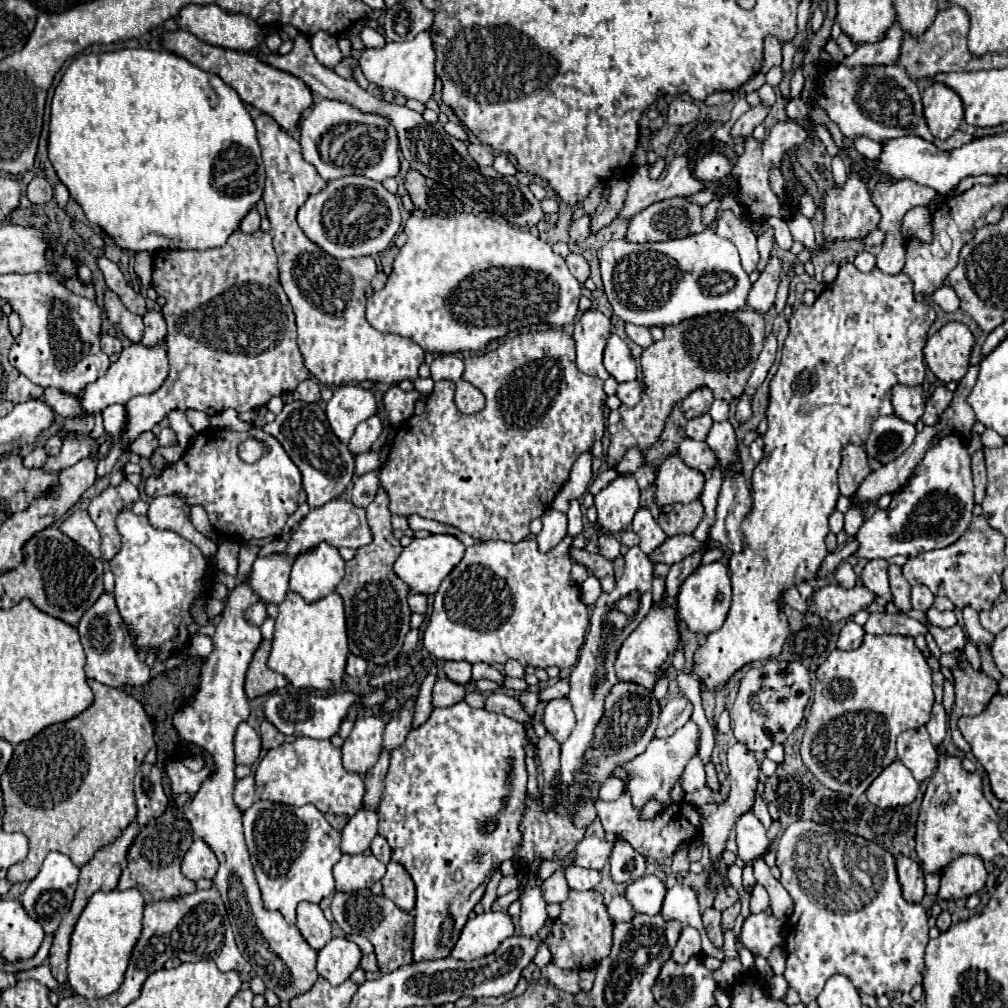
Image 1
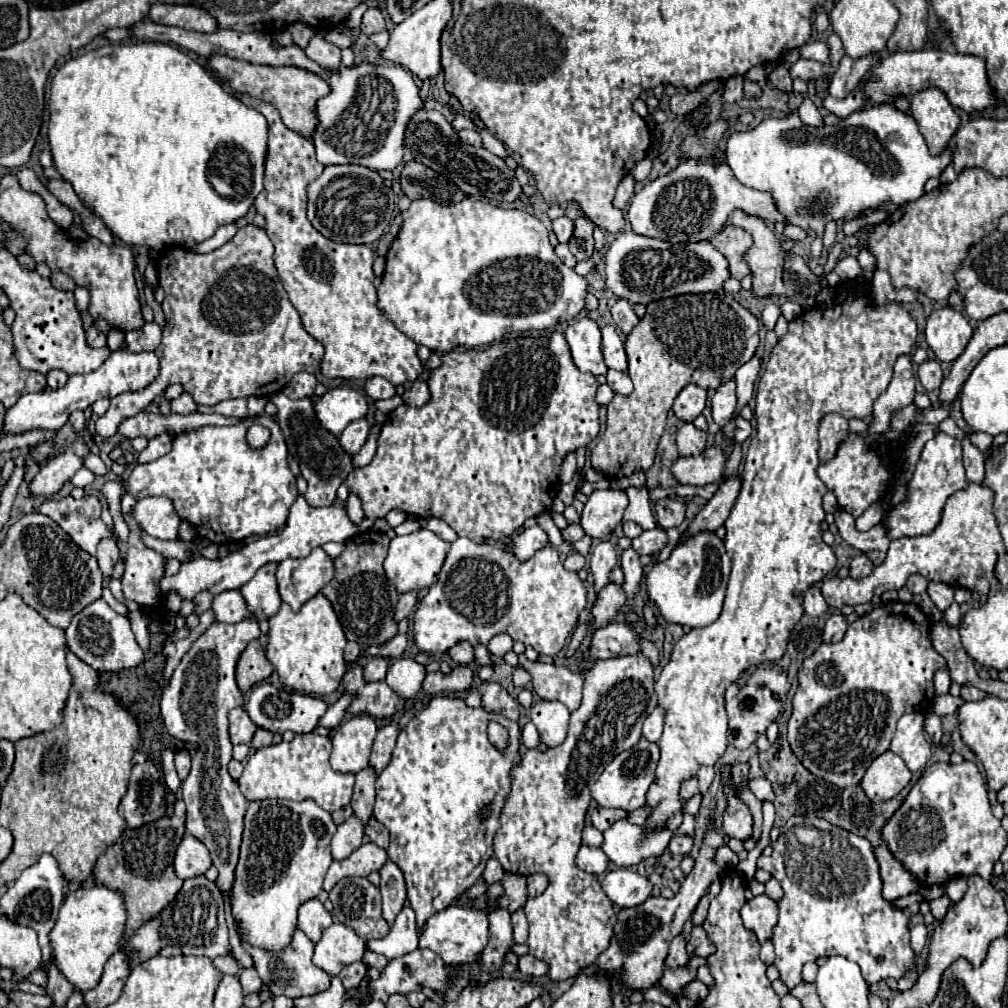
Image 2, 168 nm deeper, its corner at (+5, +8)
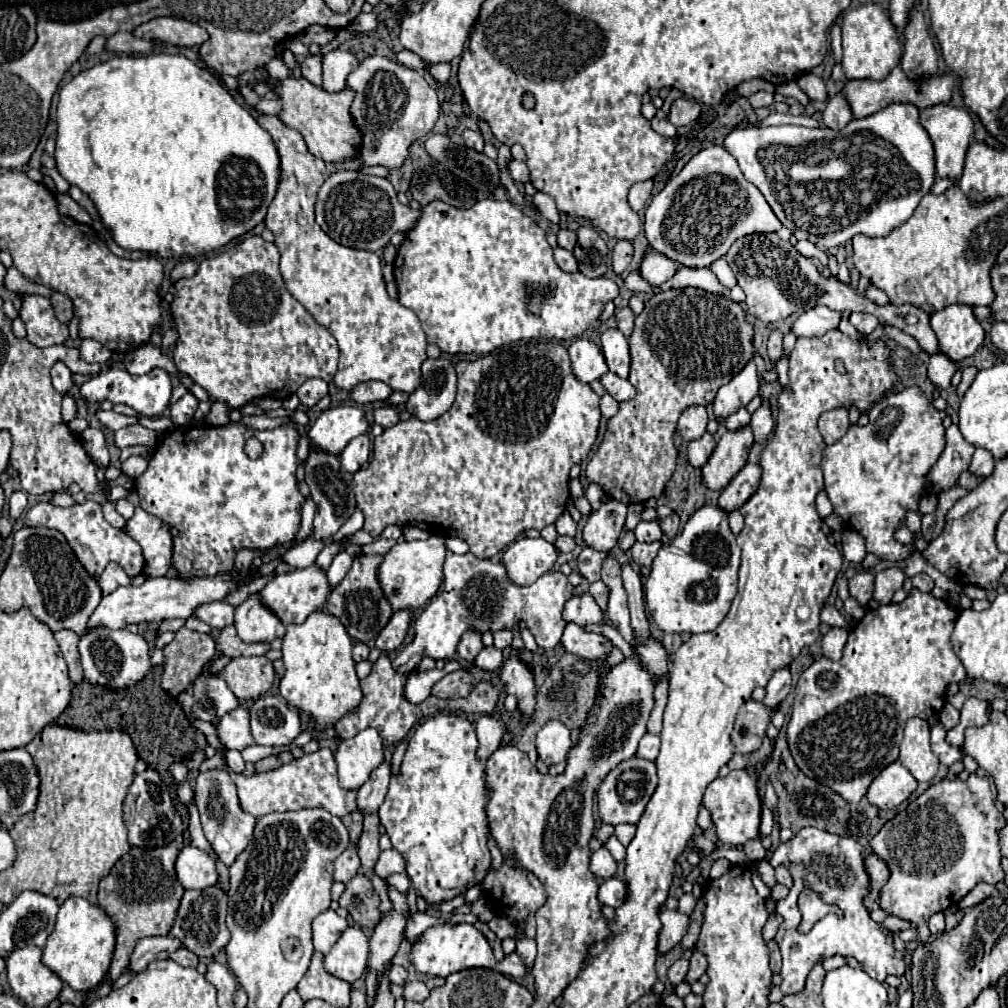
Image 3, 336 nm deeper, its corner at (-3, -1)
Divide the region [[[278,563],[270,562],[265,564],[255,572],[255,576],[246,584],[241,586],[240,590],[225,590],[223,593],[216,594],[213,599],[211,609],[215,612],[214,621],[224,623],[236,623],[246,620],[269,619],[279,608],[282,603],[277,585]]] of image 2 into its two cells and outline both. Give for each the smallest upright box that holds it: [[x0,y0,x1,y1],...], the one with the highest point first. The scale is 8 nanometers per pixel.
[[241,562,282,620],[211,590,251,623]]

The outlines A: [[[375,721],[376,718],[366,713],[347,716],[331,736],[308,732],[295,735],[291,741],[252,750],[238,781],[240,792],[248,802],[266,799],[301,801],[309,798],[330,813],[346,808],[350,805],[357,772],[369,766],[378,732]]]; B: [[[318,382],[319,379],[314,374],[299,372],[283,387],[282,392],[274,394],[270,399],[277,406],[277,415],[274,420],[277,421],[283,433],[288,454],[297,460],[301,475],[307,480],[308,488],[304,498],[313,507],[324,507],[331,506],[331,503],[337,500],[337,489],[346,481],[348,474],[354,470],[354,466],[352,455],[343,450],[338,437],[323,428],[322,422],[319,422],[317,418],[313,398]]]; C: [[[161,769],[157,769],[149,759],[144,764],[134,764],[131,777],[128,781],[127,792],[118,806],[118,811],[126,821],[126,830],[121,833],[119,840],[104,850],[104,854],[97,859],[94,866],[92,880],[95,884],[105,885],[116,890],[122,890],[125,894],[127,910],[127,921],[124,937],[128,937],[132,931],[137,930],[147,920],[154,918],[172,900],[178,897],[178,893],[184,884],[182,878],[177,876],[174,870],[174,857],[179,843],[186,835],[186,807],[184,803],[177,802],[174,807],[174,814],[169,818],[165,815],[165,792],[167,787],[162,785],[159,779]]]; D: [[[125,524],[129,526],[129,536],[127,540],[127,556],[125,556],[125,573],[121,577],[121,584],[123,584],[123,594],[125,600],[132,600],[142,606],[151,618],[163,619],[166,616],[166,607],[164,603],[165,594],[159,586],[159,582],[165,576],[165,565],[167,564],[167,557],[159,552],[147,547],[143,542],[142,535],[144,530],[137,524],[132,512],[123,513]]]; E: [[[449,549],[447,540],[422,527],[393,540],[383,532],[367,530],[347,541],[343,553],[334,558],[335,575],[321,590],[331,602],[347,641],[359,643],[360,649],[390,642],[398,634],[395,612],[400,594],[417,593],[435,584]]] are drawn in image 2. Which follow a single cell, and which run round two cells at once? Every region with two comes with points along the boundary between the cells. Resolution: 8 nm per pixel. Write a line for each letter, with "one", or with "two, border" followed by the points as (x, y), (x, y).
A: two, border (331, 736), (330, 765), (336, 771), (350, 772), (355, 775)
B: two, border (281, 392), (292, 399), (312, 398)
C: two, border (165, 816), (143, 823), (138, 827), (126, 827)
D: one
E: two, border (390, 540), (383, 560), (383, 568), (386, 576), (400, 593)

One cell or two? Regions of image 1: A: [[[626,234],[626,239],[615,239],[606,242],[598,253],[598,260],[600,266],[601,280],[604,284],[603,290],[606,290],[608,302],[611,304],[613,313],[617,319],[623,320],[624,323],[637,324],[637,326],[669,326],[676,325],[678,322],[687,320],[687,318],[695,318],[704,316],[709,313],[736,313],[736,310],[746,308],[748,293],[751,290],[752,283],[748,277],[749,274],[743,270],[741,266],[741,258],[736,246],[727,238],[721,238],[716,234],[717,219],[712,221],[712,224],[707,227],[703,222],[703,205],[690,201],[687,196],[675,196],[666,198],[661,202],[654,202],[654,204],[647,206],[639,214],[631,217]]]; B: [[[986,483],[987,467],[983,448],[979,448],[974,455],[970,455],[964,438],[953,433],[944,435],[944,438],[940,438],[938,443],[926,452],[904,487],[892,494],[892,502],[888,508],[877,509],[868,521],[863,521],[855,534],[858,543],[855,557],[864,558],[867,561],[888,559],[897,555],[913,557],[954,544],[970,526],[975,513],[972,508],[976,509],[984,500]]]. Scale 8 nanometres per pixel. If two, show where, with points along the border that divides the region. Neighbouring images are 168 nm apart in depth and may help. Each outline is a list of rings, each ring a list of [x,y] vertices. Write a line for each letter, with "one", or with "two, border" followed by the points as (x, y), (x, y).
A: two, border (706, 226), (700, 233), (693, 233), (676, 239), (651, 242), (634, 242), (626, 239)
B: two, border (971, 455), (970, 468), (976, 506)

